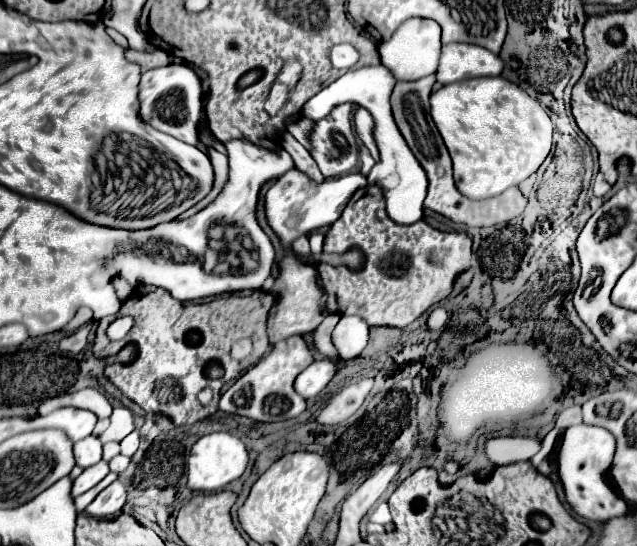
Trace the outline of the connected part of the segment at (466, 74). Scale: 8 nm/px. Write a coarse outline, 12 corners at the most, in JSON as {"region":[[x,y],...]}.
{"region":[[445,44],[439,84],[499,76],[503,62],[475,44]]}

